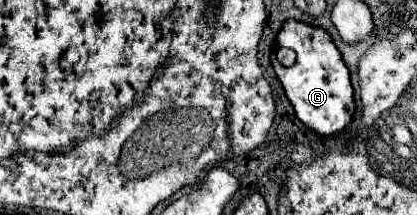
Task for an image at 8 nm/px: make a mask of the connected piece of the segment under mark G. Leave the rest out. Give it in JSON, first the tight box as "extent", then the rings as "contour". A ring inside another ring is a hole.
{"extent":[272,21,356,137],"contour":[[[286,21],[278,33],[276,43],[278,47],[296,51],[296,63],[292,67],[284,67],[276,55],[272,55],[272,67],[286,91],[286,97],[294,105],[296,117],[320,137],[330,137],[344,131],[352,123],[356,111],[354,89],[350,83],[350,71],[344,65],[342,55],[332,43],[330,35],[322,27],[312,27],[300,21]]]}

